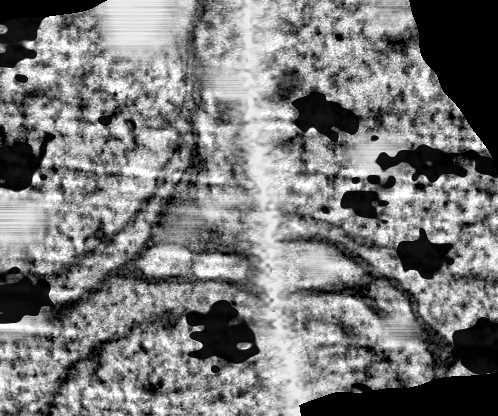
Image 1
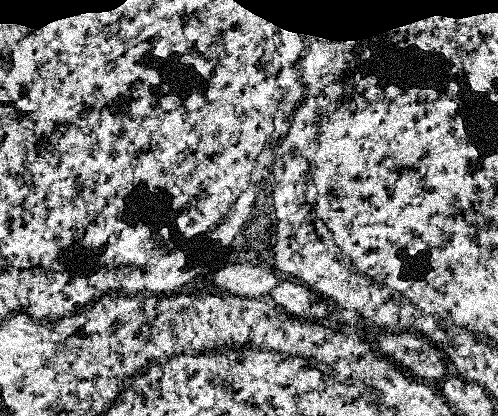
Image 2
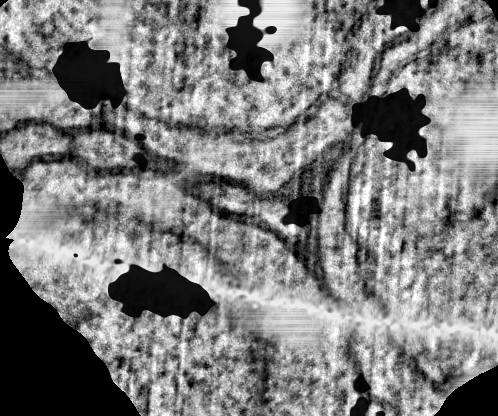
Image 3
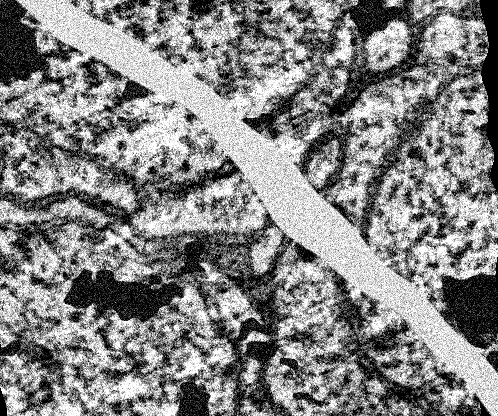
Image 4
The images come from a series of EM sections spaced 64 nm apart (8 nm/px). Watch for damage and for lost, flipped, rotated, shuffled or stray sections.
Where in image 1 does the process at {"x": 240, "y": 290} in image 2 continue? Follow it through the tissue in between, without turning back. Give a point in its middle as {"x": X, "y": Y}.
{"x": 161, "y": 261}

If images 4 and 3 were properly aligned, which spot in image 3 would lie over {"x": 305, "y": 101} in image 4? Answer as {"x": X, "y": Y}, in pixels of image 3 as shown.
{"x": 192, "y": 137}

